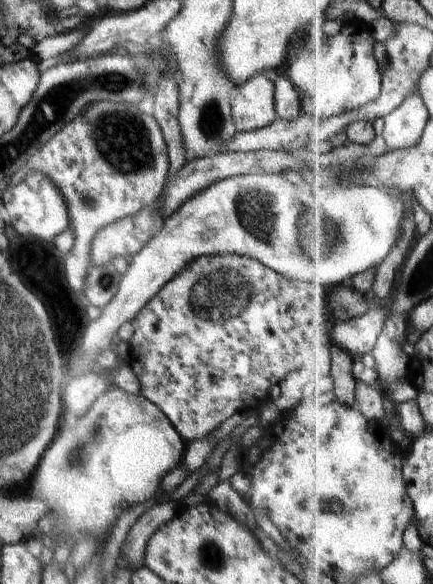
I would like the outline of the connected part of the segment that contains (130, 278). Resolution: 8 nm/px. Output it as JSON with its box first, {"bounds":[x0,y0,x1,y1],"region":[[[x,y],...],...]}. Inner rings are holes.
{"bounds":[68,174,407,376],"region":[[[237,174],[214,181],[210,186],[188,197],[177,211],[163,223],[143,249],[133,254],[133,261],[122,274],[115,297],[102,309],[102,314],[86,326],[82,341],[82,354],[68,361],[68,376],[82,368],[98,365],[97,355],[111,347],[111,339],[122,323],[137,317],[147,302],[173,279],[186,264],[198,257],[221,254],[245,256],[266,265],[290,280],[307,282],[332,288],[352,284],[357,274],[377,268],[385,261],[401,239],[401,225],[407,217],[405,201],[389,194],[383,188],[365,185],[341,187],[315,187],[309,183],[292,184],[281,174]]]}

